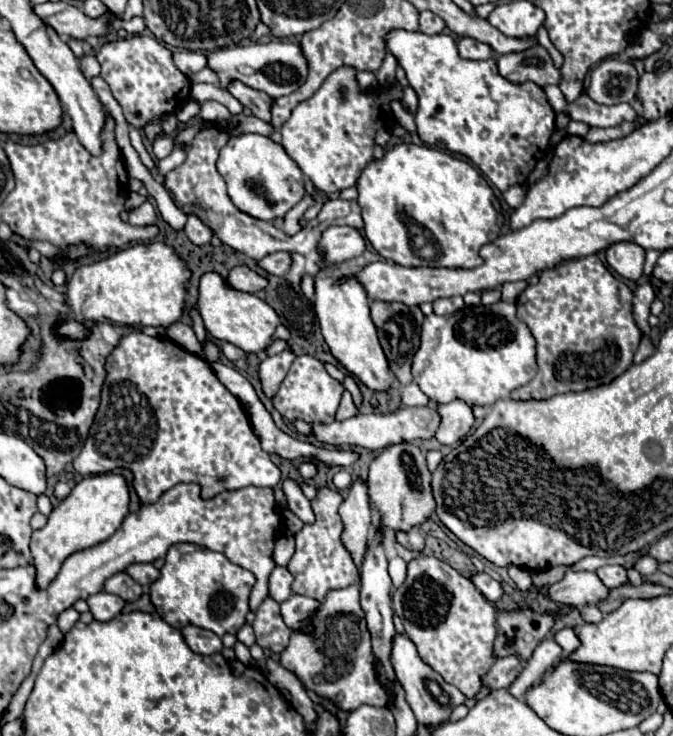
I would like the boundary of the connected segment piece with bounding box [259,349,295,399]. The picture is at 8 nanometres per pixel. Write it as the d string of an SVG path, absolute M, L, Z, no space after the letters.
M281 351L273 357L265 357L261 361L261 367L259 367L259 379L261 379L261 387L263 387L263 393L267 399L275 397L281 381L285 379L291 363L295 359L295 353L293 351Z

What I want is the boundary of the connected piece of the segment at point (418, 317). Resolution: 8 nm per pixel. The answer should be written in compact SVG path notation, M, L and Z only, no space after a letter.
M373 301L371 303L371 319L377 327L379 343L383 347L383 353L387 355L387 361L391 363L391 373L399 381L399 385L407 385L413 381L411 375L411 359L415 351L419 349L419 333L423 323L423 313L419 307L407 307L403 303L383 303Z

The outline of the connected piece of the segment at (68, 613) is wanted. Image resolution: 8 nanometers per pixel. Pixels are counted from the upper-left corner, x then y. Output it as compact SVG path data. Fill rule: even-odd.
M69 607L69 609L65 609L65 611L59 615L57 625L59 625L61 633L67 633L77 621L79 621L79 613L77 613L73 607Z

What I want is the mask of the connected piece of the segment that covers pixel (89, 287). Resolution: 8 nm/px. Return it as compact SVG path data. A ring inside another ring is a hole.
M161 241L131 245L91 265L81 265L67 281L67 303L71 315L61 317L57 333L69 339L83 339L93 321L115 321L139 329L145 325L169 327L181 321L187 309L191 269L177 251Z

